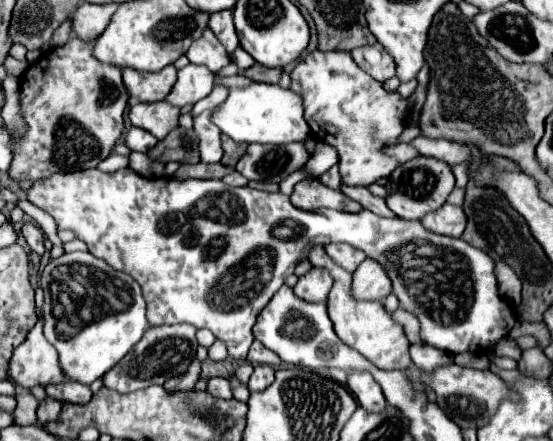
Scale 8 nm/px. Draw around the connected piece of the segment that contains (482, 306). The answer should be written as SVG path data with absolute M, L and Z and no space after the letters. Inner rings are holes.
M96 168L58 174L44 182L34 182L28 190L28 200L46 210L60 230L74 230L96 258L130 274L142 286L148 304L148 322L152 326L186 322L196 328L208 328L228 346L230 356L236 360L246 358L250 344L254 342L252 326L264 306L272 300L274 292L290 274L294 274L294 268L300 262L308 260L308 252L314 246L332 242L352 244L364 250L368 258L384 264L402 308L408 308L408 312L418 316L422 324L420 336L434 348L452 354L490 350L516 322L510 306L504 304L498 294L492 258L462 238L436 236L424 230L418 220L380 218L366 210L358 214L338 210L306 212L294 208L290 198L280 192L270 194L250 186L232 188L222 180L144 178L130 168L114 174L102 174Z

